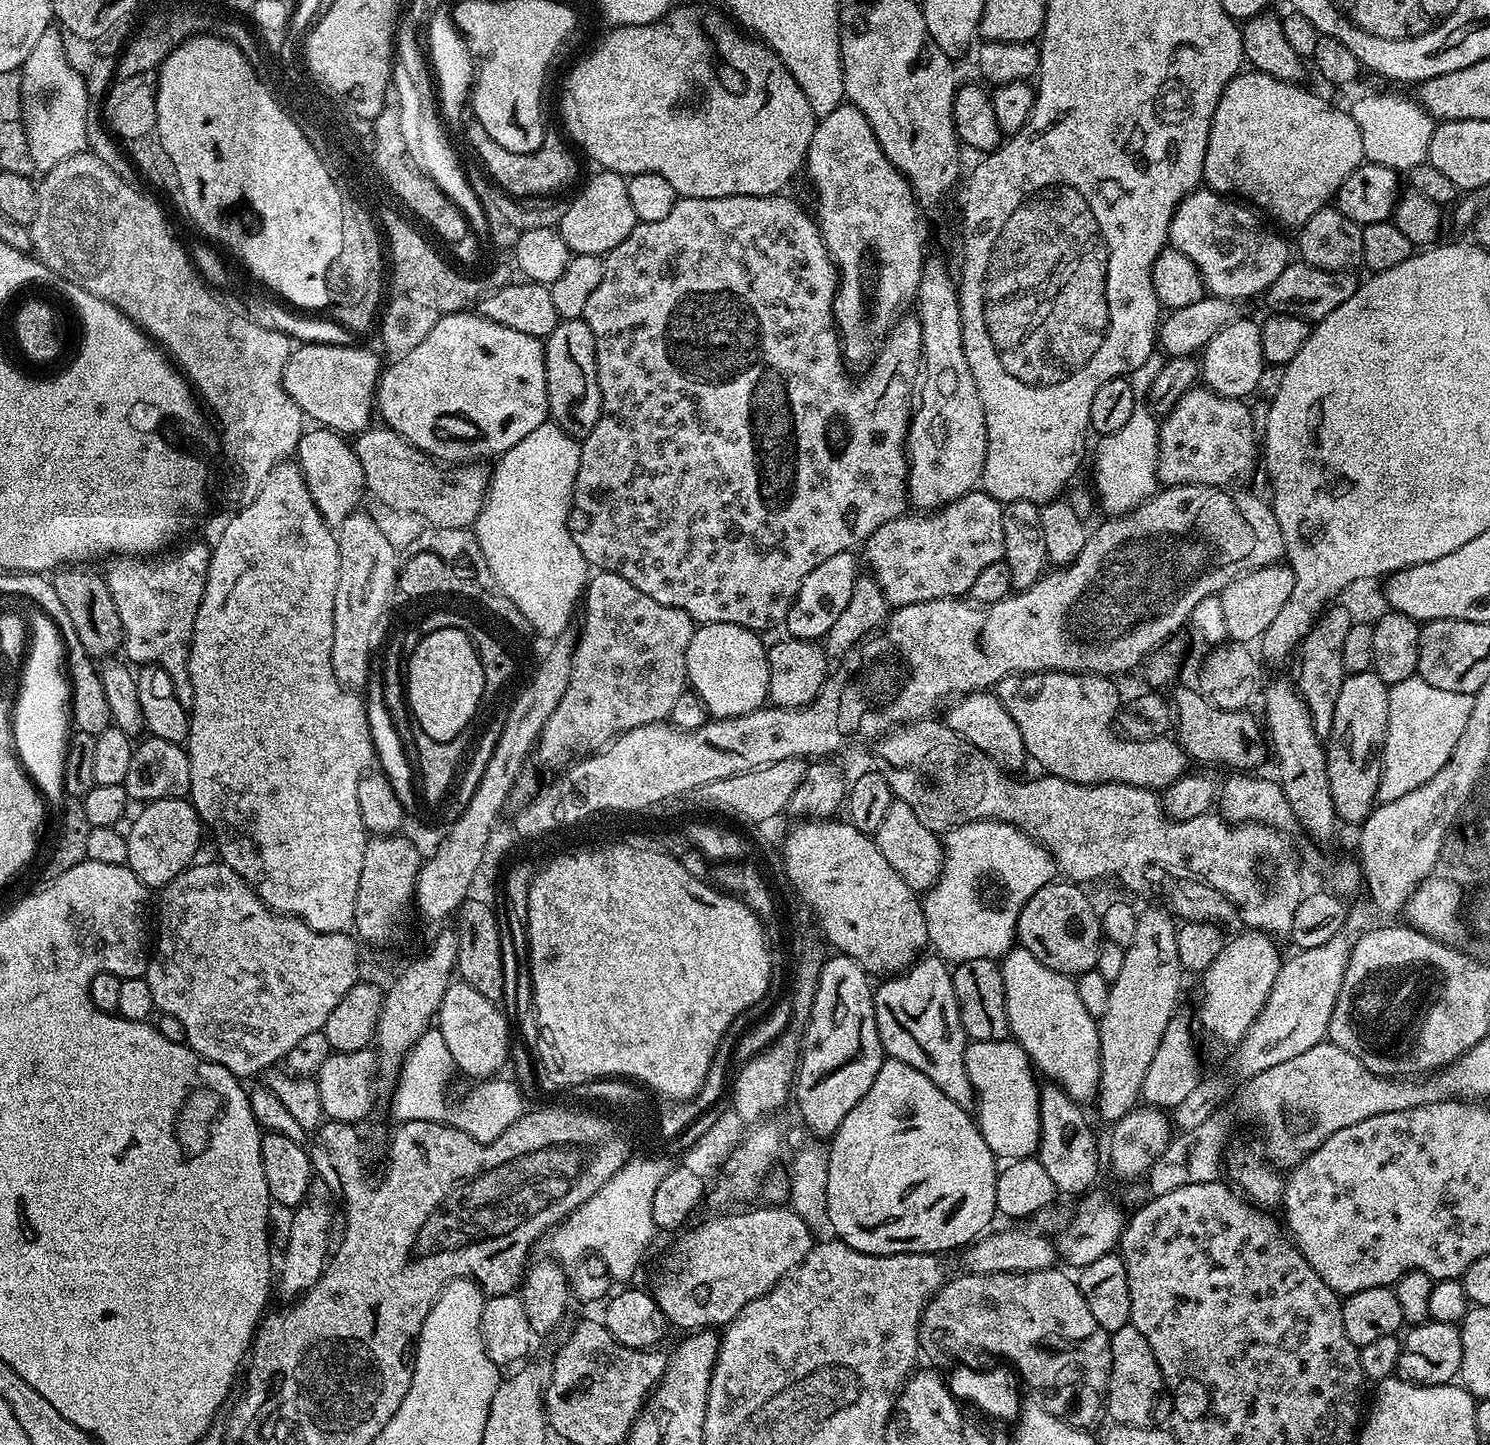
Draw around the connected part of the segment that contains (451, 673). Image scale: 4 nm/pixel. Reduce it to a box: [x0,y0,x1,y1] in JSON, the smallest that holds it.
[406,628,481,742]

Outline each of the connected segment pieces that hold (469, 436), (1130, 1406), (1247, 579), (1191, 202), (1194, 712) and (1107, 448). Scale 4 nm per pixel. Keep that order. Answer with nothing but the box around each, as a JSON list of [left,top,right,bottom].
[[374,310,549,465],[1106,1322,1165,1427],[1219,562,1296,641],[1168,186,1290,302],[1174,687,1270,770],[1095,402,1160,516]]

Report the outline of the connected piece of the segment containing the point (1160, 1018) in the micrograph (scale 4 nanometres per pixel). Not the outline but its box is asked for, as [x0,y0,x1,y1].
[1094,907,1182,1122]

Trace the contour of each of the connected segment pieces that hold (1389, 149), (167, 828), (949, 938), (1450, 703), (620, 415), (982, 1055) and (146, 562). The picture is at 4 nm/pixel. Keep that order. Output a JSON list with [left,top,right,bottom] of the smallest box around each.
[[1350,92,1434,174],[128,799,202,890],[923,820,1058,965],[1377,676,1473,803],[568,194,922,634],[964,1040,1040,1162],[103,544,210,709]]

